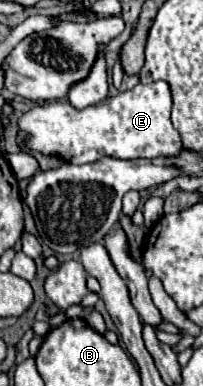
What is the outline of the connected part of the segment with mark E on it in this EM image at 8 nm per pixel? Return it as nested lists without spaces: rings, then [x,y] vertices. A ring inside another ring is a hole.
[[[154,81],[154,83],[138,83],[134,89],[118,93],[116,97],[104,99],[98,105],[84,107],[84,109],[74,109],[70,103],[60,103],[54,101],[46,107],[34,107],[32,111],[24,113],[20,117],[20,129],[30,133],[30,139],[26,141],[26,147],[32,151],[40,151],[42,155],[58,155],[64,157],[70,163],[92,163],[102,157],[114,157],[114,159],[152,159],[152,157],[168,157],[168,155],[178,155],[182,149],[182,141],[178,131],[170,123],[170,107],[172,107],[172,97],[170,97],[170,87],[164,81]]]

